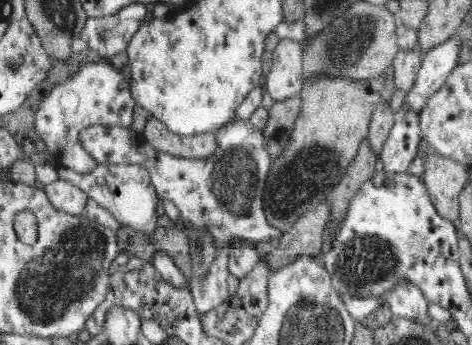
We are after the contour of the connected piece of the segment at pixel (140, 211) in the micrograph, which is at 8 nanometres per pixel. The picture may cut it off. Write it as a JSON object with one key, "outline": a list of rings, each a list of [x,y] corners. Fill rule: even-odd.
{"outline":[[[132,162],[106,163],[98,165],[89,174],[80,174],[59,165],[58,177],[70,181],[75,187],[85,192],[85,195],[97,202],[97,205],[109,211],[121,226],[129,226],[133,231],[143,233],[145,237],[151,237],[158,228],[157,206],[159,198],[152,186],[148,171],[140,165]]]}

